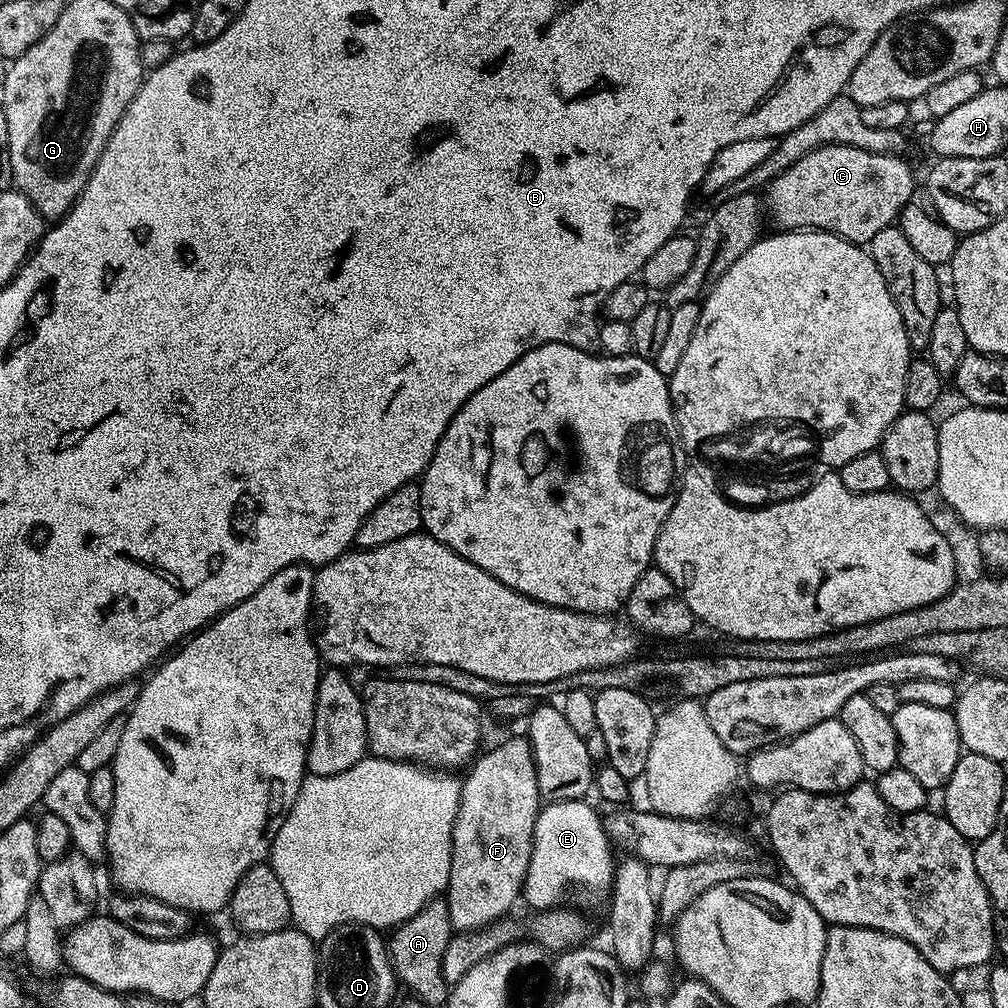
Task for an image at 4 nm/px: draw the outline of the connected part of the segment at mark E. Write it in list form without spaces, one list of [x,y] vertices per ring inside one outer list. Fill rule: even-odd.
[[[582,799],[548,802],[541,807],[534,822],[532,857],[528,862],[522,893],[523,903],[528,903],[532,910],[557,907],[563,901],[560,899],[575,888],[588,896],[595,892],[607,893],[611,889],[614,848],[604,833],[601,813],[596,813],[588,803],[587,799]]]

